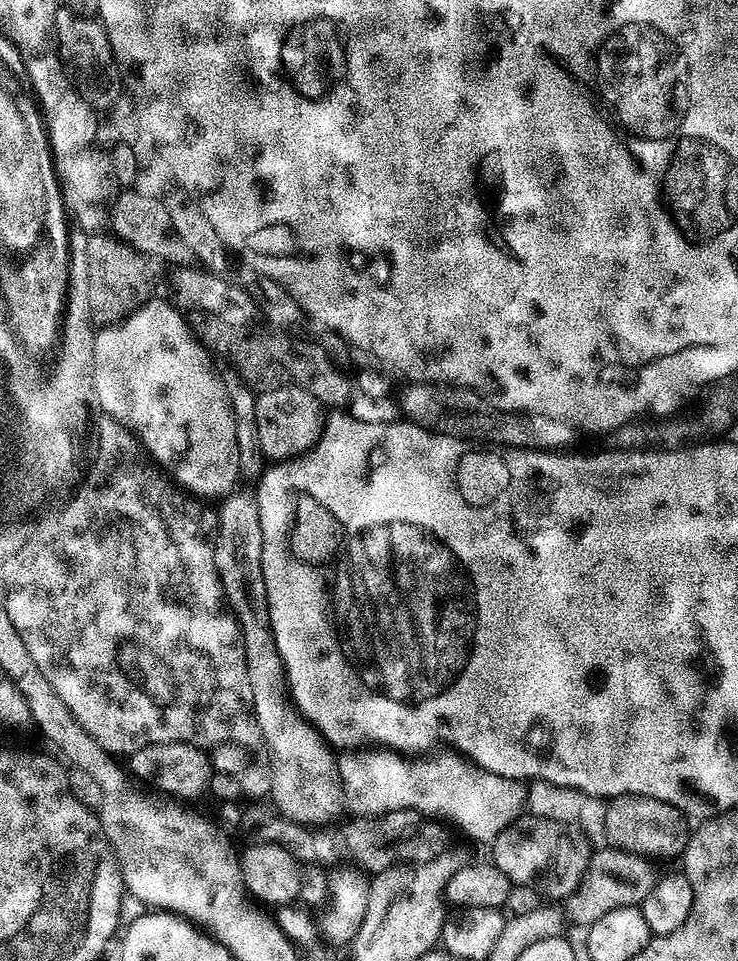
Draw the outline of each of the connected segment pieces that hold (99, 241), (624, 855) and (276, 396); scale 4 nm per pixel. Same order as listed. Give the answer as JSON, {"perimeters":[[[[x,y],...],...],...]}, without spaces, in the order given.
{"perimeters":[[[[111,234],[100,235],[89,235],[88,245],[84,248],[84,256],[88,259],[86,297],[95,323],[100,326],[115,326],[148,303],[148,272],[144,269],[145,261],[133,248]]],[[[604,846],[604,849],[601,850],[600,853],[597,854],[596,857],[593,858],[592,861],[588,864],[588,869],[584,872],[584,877],[580,880],[580,885],[576,888],[576,893],[573,894],[572,897],[568,900],[568,912],[566,908],[566,916],[569,921],[577,920],[578,923],[581,924],[581,926],[587,926],[590,924],[593,924],[598,918],[602,918],[602,914],[606,914],[610,910],[614,908],[631,908],[633,906],[638,906],[641,901],[644,900],[646,894],[650,892],[650,890],[653,888],[654,885],[656,885],[657,879],[658,879],[658,871],[656,872],[656,868],[651,859],[647,856],[635,856],[632,852],[623,852],[620,848],[613,848],[611,846]]],[[[281,386],[278,390],[261,392],[256,397],[256,447],[260,455],[272,462],[295,460],[309,452],[324,430],[322,406],[306,390],[295,386]]]]}

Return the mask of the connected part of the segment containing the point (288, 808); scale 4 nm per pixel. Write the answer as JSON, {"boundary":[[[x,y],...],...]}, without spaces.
{"boundary":[[[233,490],[223,497],[220,508],[220,517],[216,520],[216,532],[211,537],[214,550],[214,566],[218,570],[220,585],[224,591],[224,599],[228,601],[229,609],[236,617],[236,624],[240,627],[240,640],[244,644],[244,657],[250,678],[250,694],[252,695],[252,710],[256,718],[256,725],[260,731],[262,744],[268,747],[266,767],[270,774],[272,790],[270,800],[276,803],[281,817],[292,820],[295,824],[307,826],[322,826],[318,824],[332,824],[342,812],[342,785],[338,775],[338,764],[333,753],[322,743],[321,737],[314,734],[303,716],[296,711],[286,695],[286,681],[284,678],[284,663],[276,649],[272,631],[268,627],[265,617],[256,613],[248,591],[252,583],[260,580],[260,559],[262,558],[262,526],[260,525],[260,511],[256,505],[255,495],[249,491]]]}

